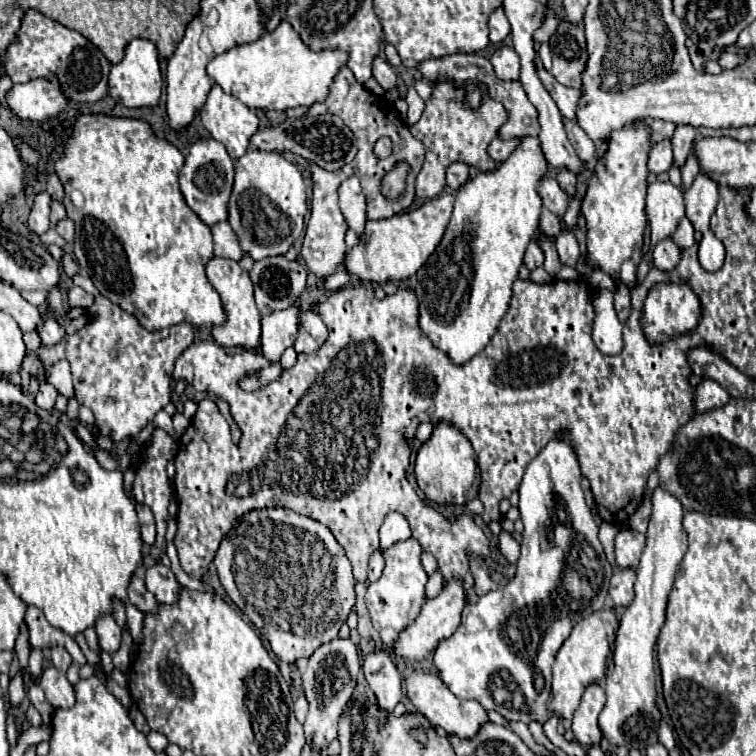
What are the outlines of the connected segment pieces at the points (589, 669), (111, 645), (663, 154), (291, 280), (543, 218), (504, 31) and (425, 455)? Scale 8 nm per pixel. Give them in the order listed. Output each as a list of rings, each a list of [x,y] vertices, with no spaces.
[[[606,607],[600,611],[590,613],[582,621],[578,621],[570,633],[570,637],[564,641],[560,647],[556,661],[552,665],[552,699],[550,699],[550,709],[560,715],[562,719],[570,719],[572,713],[576,711],[582,693],[586,691],[588,685],[598,683],[606,677],[606,661],[608,655],[612,653],[612,643],[616,639],[616,629],[618,629],[618,617],[614,607]]]
[[[106,615],[102,619],[98,619],[96,623],[96,635],[98,635],[98,645],[102,651],[114,655],[120,647],[120,639],[122,639],[122,633],[120,633],[120,627],[116,625],[114,617]]]
[[[664,139],[652,147],[650,159],[648,159],[648,169],[652,173],[664,173],[670,167],[672,167],[672,141]]]
[[[278,255],[256,261],[250,271],[250,279],[254,283],[258,311],[262,315],[270,315],[298,301],[306,287],[306,267],[300,261],[288,261]]]
[[[544,207],[542,215],[540,215],[540,231],[544,231],[550,237],[560,235],[562,233],[562,219]]]
[[[502,7],[496,9],[496,11],[490,15],[490,19],[488,19],[488,29],[490,29],[490,41],[492,41],[492,43],[502,43],[502,41],[508,37],[510,25],[508,25],[508,19],[506,19]]]
[[[448,423],[434,425],[432,437],[420,447],[416,455],[414,471],[416,471],[418,487],[426,493],[430,501],[438,505],[446,505],[446,503],[464,505],[470,499],[478,497],[480,471],[476,465],[476,455],[470,441],[454,425]]]

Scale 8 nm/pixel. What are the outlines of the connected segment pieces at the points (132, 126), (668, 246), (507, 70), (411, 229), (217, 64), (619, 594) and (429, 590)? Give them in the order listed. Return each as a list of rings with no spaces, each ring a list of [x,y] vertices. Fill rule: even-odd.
[[[82,115],[74,123],[64,149],[54,153],[54,165],[66,191],[64,207],[68,217],[76,223],[74,257],[106,299],[134,317],[136,311],[142,313],[144,317],[136,319],[148,331],[160,331],[180,323],[188,323],[196,331],[210,331],[226,321],[224,303],[206,277],[206,265],[212,259],[212,233],[182,199],[178,173],[184,165],[184,157],[174,145],[156,139],[150,125],[138,119]],[[74,189],[86,199],[82,209],[70,203]]]
[[[666,237],[652,249],[652,259],[658,269],[670,271],[676,267],[676,263],[680,259],[680,247],[672,241],[672,237]]]
[[[508,45],[496,49],[490,63],[492,63],[498,79],[502,79],[502,81],[518,81],[520,79],[520,59],[518,59],[518,55],[514,55],[514,51],[510,51]]]
[[[442,193],[438,195],[438,199],[432,199],[414,211],[394,215],[382,221],[366,221],[366,231],[364,237],[360,239],[360,245],[350,249],[346,255],[346,269],[352,275],[360,277],[362,281],[374,281],[374,283],[404,281],[412,277],[434,253],[434,247],[438,247],[446,231],[446,223],[450,219],[452,205],[454,197]]]
[[[282,21],[274,33],[262,35],[258,41],[238,45],[208,63],[210,79],[222,87],[224,93],[240,99],[248,109],[260,111],[286,111],[290,107],[312,105],[326,99],[328,87],[346,63],[342,51],[310,51],[294,33],[294,29]]]
[[[618,569],[610,581],[610,597],[616,607],[628,607],[634,601],[634,579],[636,569]]]
[[[436,571],[436,573],[428,579],[428,585],[426,585],[426,597],[428,597],[428,599],[436,597],[436,595],[442,591],[442,587],[444,587],[444,577]]]

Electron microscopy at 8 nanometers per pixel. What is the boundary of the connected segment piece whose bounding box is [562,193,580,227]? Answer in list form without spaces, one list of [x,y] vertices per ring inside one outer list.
[[[574,193],[574,195],[570,197],[568,211],[566,211],[566,215],[562,217],[562,219],[564,219],[564,223],[566,223],[566,227],[574,227],[574,225],[576,225],[578,215],[580,215],[580,199],[578,199],[578,197],[576,197],[576,193]]]

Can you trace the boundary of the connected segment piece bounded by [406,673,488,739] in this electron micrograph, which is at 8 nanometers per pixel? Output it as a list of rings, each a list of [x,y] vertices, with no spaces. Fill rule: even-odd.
[[[410,673],[406,677],[406,691],[414,707],[436,727],[446,729],[448,733],[460,737],[460,739],[474,739],[478,731],[488,723],[488,713],[478,701],[466,701],[462,703],[436,675],[428,673]]]

